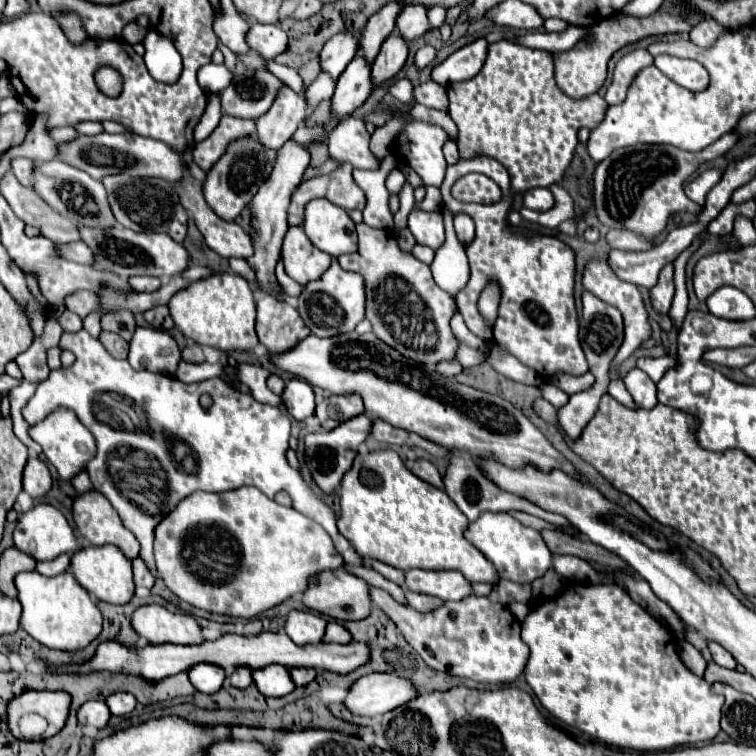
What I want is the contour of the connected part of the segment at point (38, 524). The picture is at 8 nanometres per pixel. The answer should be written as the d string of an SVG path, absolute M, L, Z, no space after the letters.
M37 504L29 512L21 514L17 520L17 528L13 532L15 548L29 554L35 560L53 560L59 554L73 554L79 550L79 542L75 538L75 532L67 524L65 516L51 504Z

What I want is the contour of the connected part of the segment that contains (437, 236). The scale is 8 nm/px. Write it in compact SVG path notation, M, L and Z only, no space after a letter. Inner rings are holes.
M413 210L409 216L409 230L419 244L425 244L433 250L437 250L445 240L441 212L417 212L417 210Z

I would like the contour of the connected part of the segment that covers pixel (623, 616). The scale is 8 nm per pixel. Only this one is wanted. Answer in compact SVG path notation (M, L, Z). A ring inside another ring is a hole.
M569 582L559 598L543 602L523 620L521 638L531 650L525 678L539 702L557 720L579 728L607 746L657 752L707 743L721 730L721 696L681 662L673 632L657 624L617 584L593 586Z

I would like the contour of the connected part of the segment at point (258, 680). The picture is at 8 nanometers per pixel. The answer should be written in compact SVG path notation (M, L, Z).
M269 664L267 668L253 670L253 680L261 694L273 696L273 698L285 696L295 690L289 668L283 668L281 664Z

